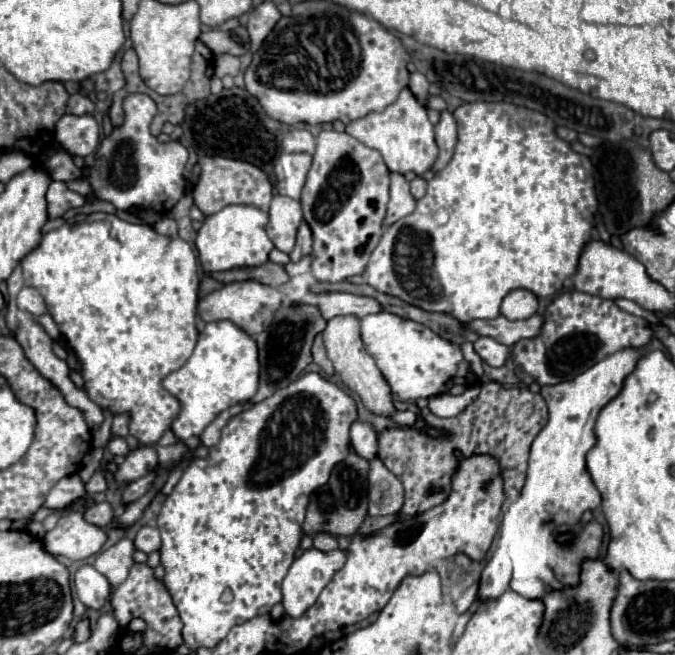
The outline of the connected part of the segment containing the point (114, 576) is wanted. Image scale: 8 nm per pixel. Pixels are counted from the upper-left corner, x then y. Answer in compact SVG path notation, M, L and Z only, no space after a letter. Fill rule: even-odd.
M124 537L116 545L100 551L96 555L94 567L110 581L112 587L118 587L128 577L130 565L134 565L132 553L134 553L134 543L128 537Z

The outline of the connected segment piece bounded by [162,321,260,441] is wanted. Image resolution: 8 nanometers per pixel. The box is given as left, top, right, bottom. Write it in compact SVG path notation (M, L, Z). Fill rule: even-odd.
M230 321L208 323L200 333L190 359L178 371L172 371L162 379L164 389L182 403L180 415L172 423L176 437L186 441L192 435L200 435L220 411L254 397L258 389L258 369L256 341L248 333Z

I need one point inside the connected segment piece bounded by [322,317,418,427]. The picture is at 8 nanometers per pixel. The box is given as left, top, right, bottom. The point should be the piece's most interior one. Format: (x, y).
(342, 340)

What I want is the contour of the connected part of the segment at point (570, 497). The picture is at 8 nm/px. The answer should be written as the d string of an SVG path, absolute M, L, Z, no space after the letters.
M622 349L622 353L612 353L572 381L542 387L540 393L548 403L550 419L532 443L522 495L504 513L501 530L488 552L500 551L502 557L514 560L511 581L518 579L524 583L537 578L545 583L545 587L549 586L549 576L556 576L550 567L552 531L560 525L576 525L584 511L600 507L600 491L586 469L586 453L594 447L594 421L602 405L618 395L618 389L622 389L622 377L634 369L638 357L640 353L636 349Z

